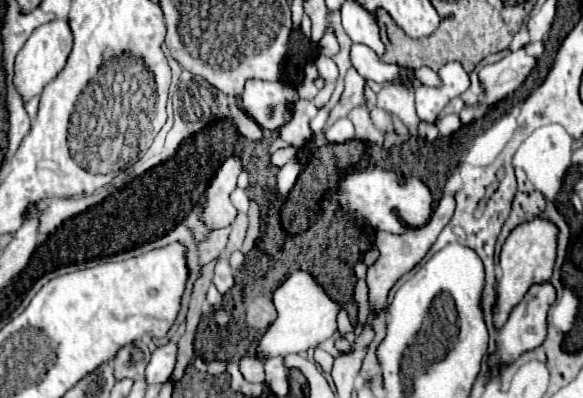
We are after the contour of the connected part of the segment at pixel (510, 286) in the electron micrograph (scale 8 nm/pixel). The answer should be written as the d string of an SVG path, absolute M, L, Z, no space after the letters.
M536 216L524 224L518 224L506 238L506 242L502 244L502 252L500 252L500 268L502 268L502 276L496 284L496 306L494 306L494 324L496 328L504 326L504 322L508 320L510 310L522 300L524 292L536 284L536 282L544 282L550 280L552 276L552 268L556 262L556 246L558 246L558 226L554 222L550 222L544 216Z

